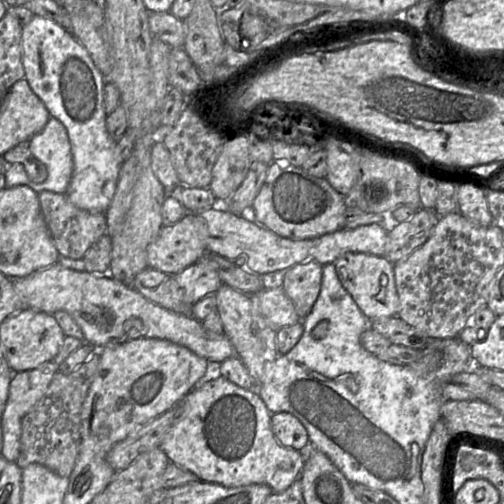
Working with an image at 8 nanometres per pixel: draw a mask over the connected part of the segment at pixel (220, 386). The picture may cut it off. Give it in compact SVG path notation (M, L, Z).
M221 376L202 381L179 403L181 416L165 435L160 448L171 463L194 473L200 481L225 487L266 484L273 493L280 493L300 476L305 456L299 450L282 446L277 441L271 428L272 414L256 391L244 389Z

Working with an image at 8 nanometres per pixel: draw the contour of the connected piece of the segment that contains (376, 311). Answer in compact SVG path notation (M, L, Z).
M346 253L333 264L341 284L369 320L398 314L399 297L394 279L394 264L386 257L366 253Z

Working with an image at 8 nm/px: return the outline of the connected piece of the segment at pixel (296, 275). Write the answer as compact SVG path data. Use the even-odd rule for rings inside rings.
M315 261L296 264L281 274L281 287L304 319L316 302L322 283L323 266Z

